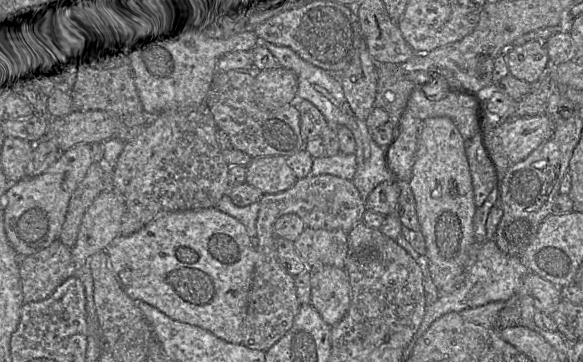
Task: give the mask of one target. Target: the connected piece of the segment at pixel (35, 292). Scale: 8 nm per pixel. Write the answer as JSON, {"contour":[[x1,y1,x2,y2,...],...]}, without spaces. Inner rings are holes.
{"contour":[[59,240,38,253,21,257,19,274,24,303,48,298,67,278,74,276,76,267,71,248]]}

